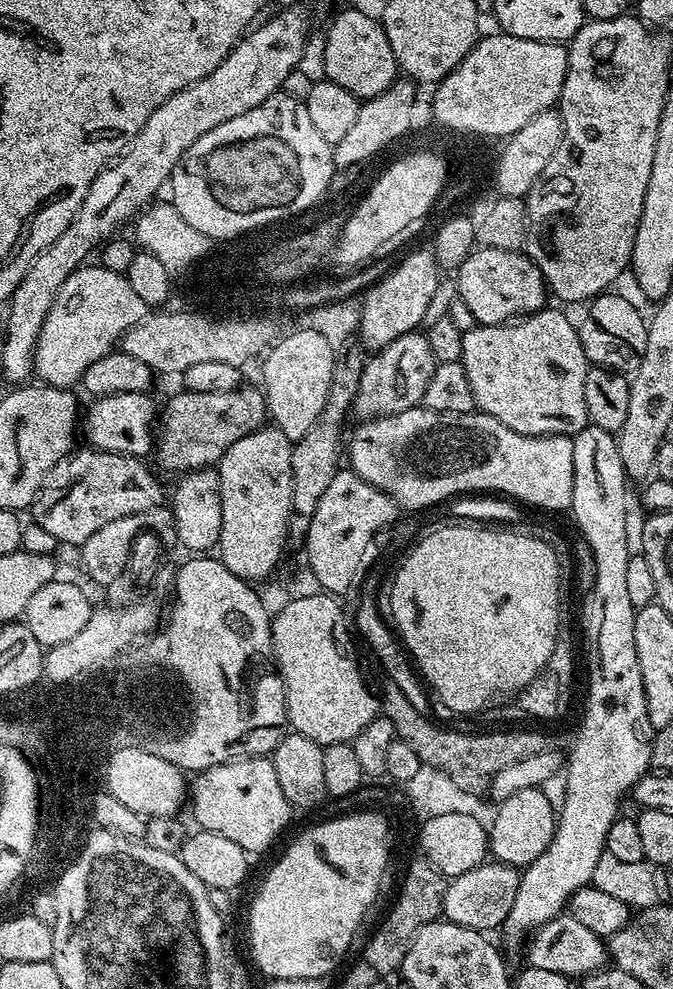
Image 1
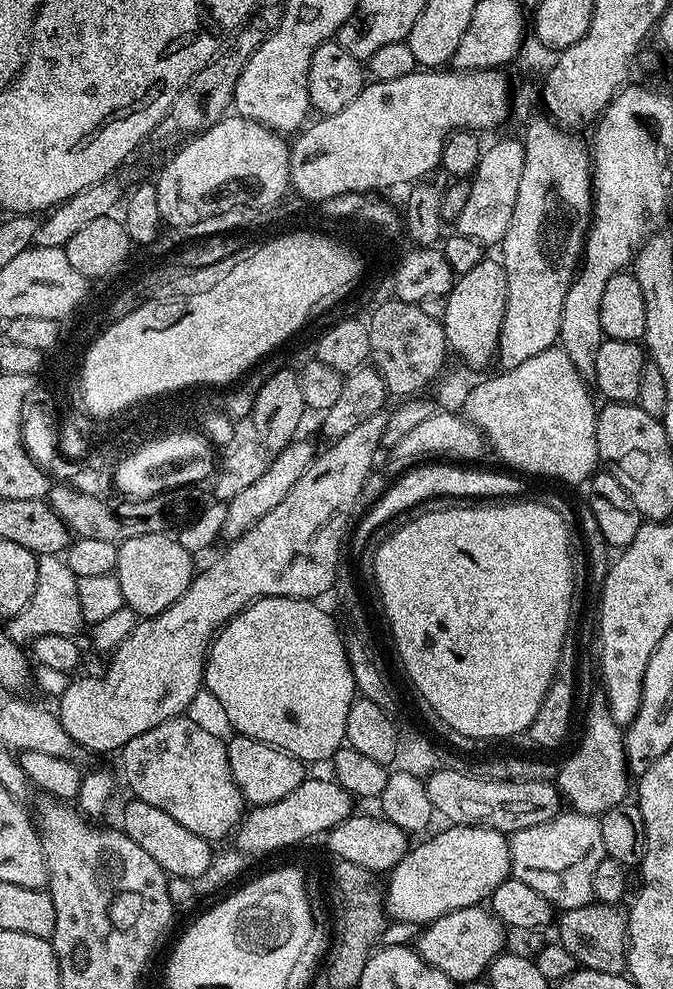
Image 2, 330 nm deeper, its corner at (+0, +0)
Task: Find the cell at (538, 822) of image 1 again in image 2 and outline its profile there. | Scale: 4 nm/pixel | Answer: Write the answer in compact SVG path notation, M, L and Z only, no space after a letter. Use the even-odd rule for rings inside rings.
M454 824L444 826L437 836L424 840L420 845L409 847L407 854L392 867L386 876L386 912L392 920L410 922L423 926L442 918L442 914L450 914L450 910L462 910L466 906L483 905L492 895L492 891L503 880L509 879L510 850L508 836L493 828Z

